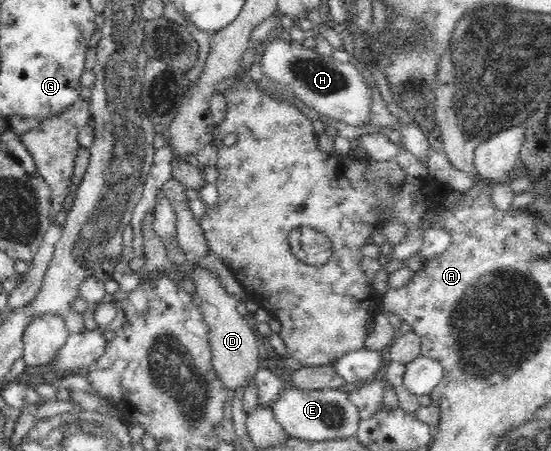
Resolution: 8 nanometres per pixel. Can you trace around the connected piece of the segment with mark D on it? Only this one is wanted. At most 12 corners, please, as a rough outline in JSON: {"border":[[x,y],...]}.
{"border":[[213,272],[190,275],[212,365],[229,390],[263,364],[257,331]]}

